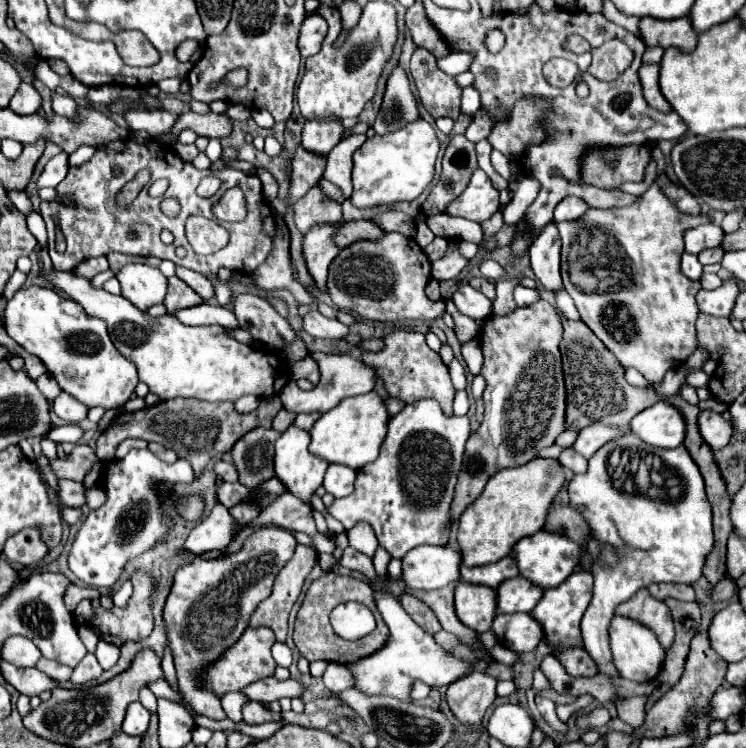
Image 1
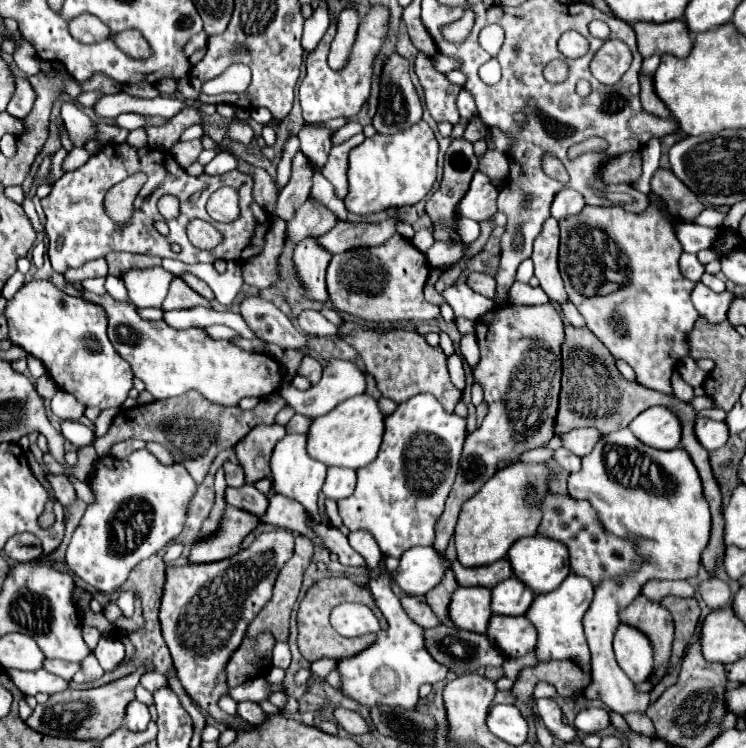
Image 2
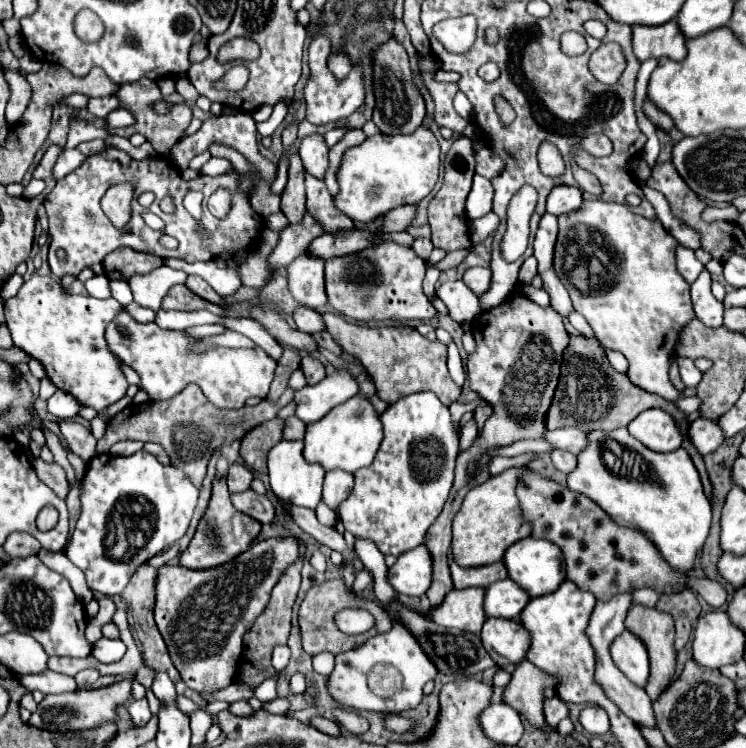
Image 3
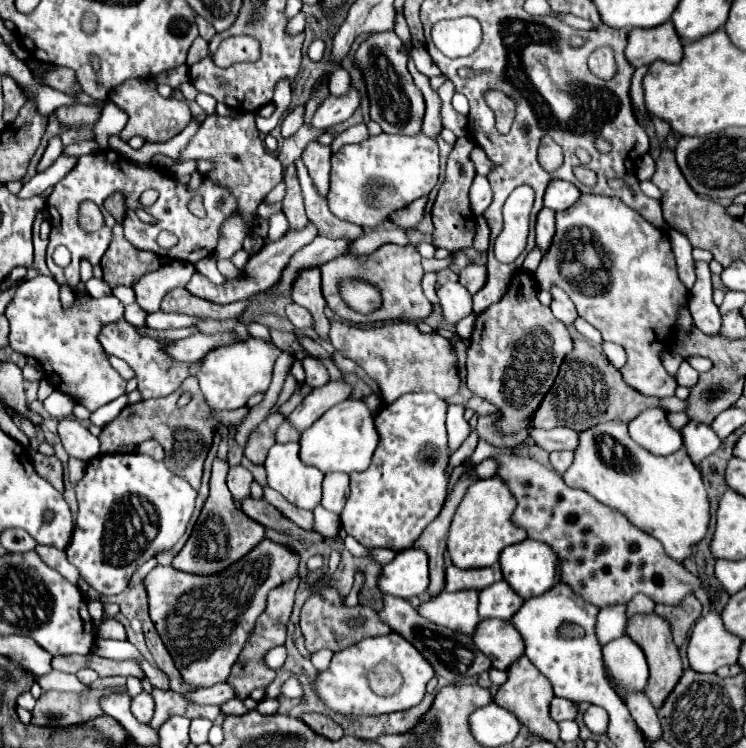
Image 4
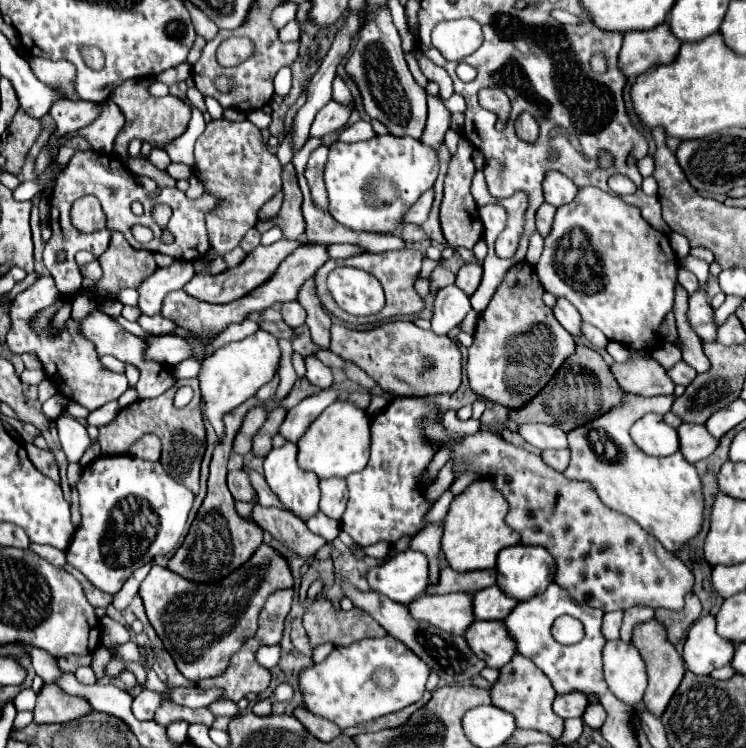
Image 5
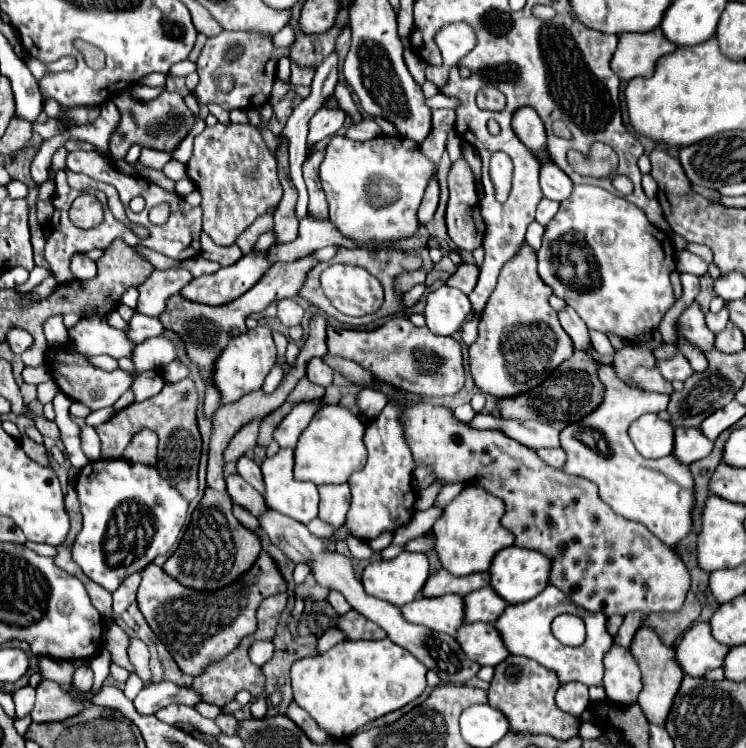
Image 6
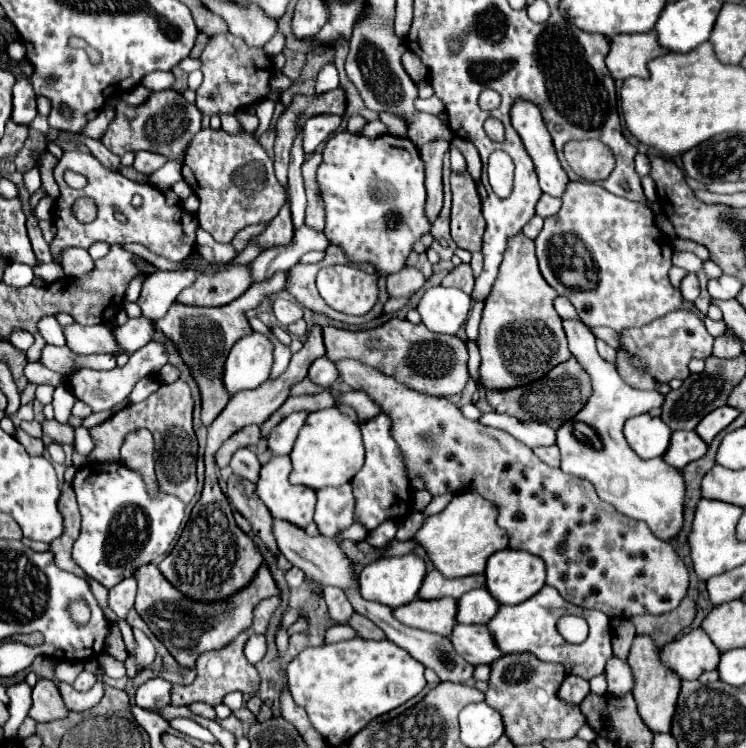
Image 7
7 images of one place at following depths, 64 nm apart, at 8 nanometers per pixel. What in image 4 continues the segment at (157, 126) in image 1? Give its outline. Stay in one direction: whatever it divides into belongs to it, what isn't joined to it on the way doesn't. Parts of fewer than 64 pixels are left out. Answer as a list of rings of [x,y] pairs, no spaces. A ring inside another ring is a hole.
[[[108,104],[102,110],[102,116],[94,126],[94,140],[100,144],[100,150],[108,150],[108,136],[118,134],[126,126],[126,122],[128,122],[128,114],[116,104]]]

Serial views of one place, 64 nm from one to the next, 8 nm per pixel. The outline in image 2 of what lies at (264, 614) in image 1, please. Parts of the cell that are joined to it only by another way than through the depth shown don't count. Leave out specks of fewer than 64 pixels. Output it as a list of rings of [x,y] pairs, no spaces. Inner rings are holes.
[[[296,534],[296,552],[294,556],[284,564],[284,568],[280,570],[278,574],[278,580],[274,584],[274,594],[272,598],[266,602],[266,606],[260,610],[260,614],[248,624],[248,636],[258,636],[260,632],[272,632],[276,640],[280,642],[286,642],[288,640],[288,620],[290,620],[290,612],[294,608],[294,602],[300,594],[300,588],[302,588],[302,574],[304,570],[308,568],[310,560],[314,556],[314,544],[306,538],[306,536],[300,536]]]

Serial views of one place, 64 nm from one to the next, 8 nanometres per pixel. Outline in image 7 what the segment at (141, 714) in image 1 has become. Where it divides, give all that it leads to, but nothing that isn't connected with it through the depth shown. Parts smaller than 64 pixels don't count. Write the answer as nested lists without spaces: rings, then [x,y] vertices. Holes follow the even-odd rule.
[[[154,678],[138,686],[134,702],[142,710],[160,710],[170,704],[170,690],[172,690],[172,684],[168,680]]]

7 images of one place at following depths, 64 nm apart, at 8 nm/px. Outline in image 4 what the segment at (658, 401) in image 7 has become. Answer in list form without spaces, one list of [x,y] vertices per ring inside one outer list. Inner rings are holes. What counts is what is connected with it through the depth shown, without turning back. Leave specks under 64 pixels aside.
[[[552,286],[552,288],[550,288],[550,294],[552,294],[552,304],[550,304],[550,308],[552,308],[554,316],[556,316],[558,320],[562,320],[566,326],[572,326],[572,322],[574,322],[576,316],[578,316],[578,312],[576,312],[572,300],[568,298],[568,294],[566,294],[562,288],[558,288],[558,286]],[[672,396],[672,398],[662,398],[660,402],[662,402],[662,406],[664,406],[666,410],[670,410],[670,412],[684,412],[684,410],[688,408],[686,400],[678,400],[676,396]],[[604,422],[580,432],[580,448],[574,452],[572,468],[564,472],[564,482],[570,488],[586,490],[604,506],[624,514],[636,528],[660,540],[666,554],[680,564],[708,530],[710,504],[706,488],[686,450],[680,448],[668,456],[650,454],[628,436],[628,426],[622,422]]]

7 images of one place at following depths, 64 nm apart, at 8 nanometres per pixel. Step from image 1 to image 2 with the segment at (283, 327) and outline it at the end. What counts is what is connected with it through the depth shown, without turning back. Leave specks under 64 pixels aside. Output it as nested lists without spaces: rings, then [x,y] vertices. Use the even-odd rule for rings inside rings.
[[[248,296],[240,302],[240,316],[248,328],[264,342],[276,344],[280,348],[306,348],[304,336],[292,326],[288,316],[284,316],[272,302],[260,296]]]

